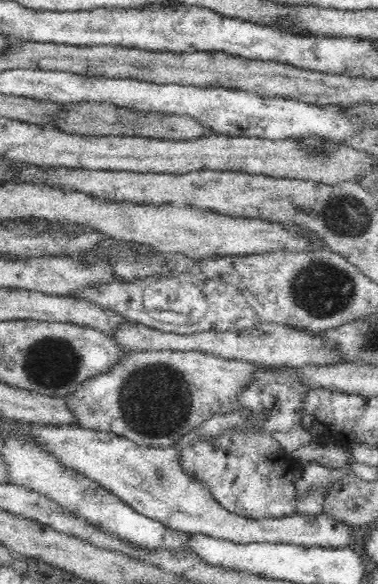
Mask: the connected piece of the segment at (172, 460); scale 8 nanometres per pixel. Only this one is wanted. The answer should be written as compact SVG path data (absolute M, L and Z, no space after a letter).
M17 422L16 426L22 432L30 432L42 446L69 468L82 472L87 478L93 479L113 494L116 494L125 504L133 507L139 514L143 514L161 522L163 525L183 533L207 534L213 538L225 538L233 542L287 542L297 546L327 546L347 547L352 544L354 529L346 526L340 520L335 520L327 515L306 517L296 512L291 516L281 518L252 519L240 514L235 514L220 505L214 497L210 486L202 480L194 478L182 469L180 450L173 447L153 446L151 444L137 444L128 438L117 436L113 433L86 429L75 425L45 426L28 425Z

